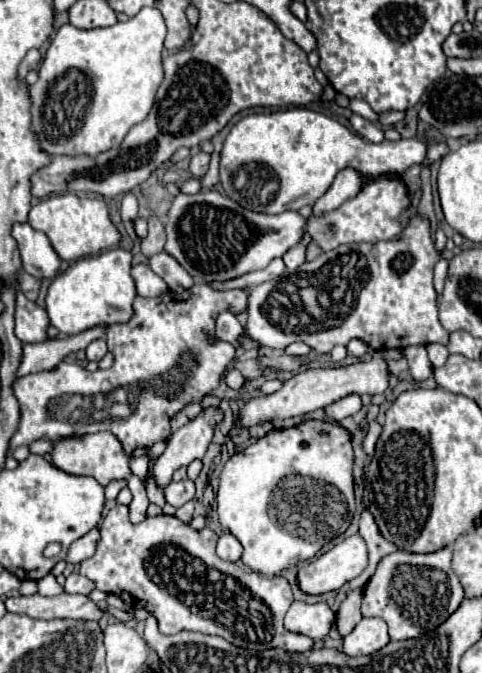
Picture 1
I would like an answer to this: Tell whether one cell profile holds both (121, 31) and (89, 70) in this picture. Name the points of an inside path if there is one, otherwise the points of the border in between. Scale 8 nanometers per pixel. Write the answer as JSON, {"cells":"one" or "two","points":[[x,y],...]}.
{"cells":"one","points":[[105,60]]}

